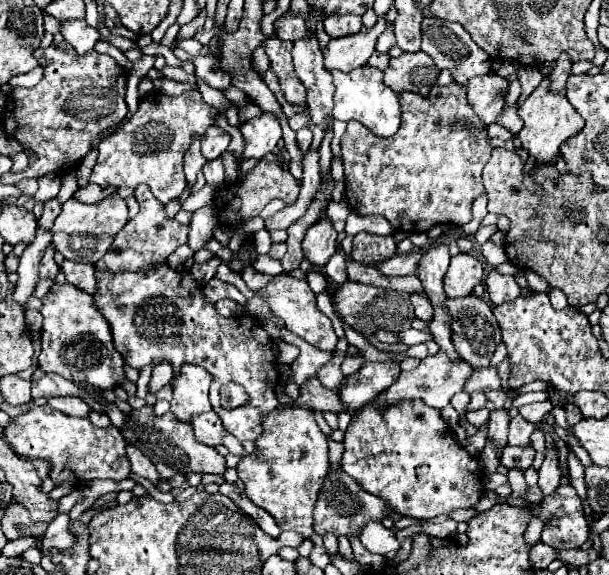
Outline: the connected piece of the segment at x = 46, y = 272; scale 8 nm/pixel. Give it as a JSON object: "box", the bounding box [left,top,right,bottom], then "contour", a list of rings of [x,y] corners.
{"box":[40,245,60,279],"contour":[[[48,245],[46,253],[44,253],[44,257],[42,257],[42,263],[40,263],[40,277],[50,277],[50,279],[54,279],[58,271],[60,271],[60,269],[58,269],[58,265],[54,263],[54,247]]]}

